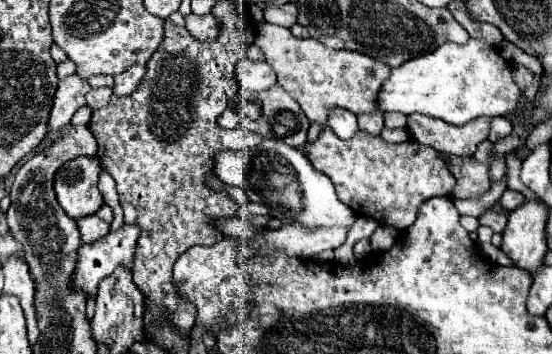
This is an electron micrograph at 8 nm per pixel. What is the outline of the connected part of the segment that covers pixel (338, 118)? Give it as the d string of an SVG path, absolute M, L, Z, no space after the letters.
M332 108L328 124L336 132L336 136L340 136L342 140L350 140L352 134L356 134L360 130L356 114L352 114L352 112L344 110L344 108Z

